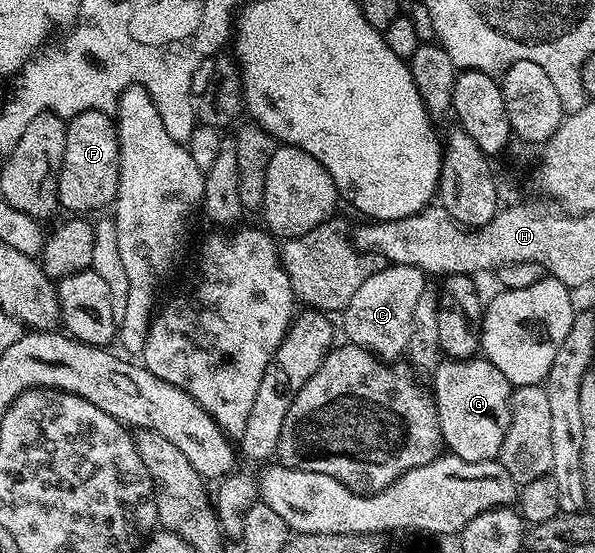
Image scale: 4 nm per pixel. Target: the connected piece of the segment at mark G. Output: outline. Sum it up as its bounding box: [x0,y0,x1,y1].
[432,356,512,462]

